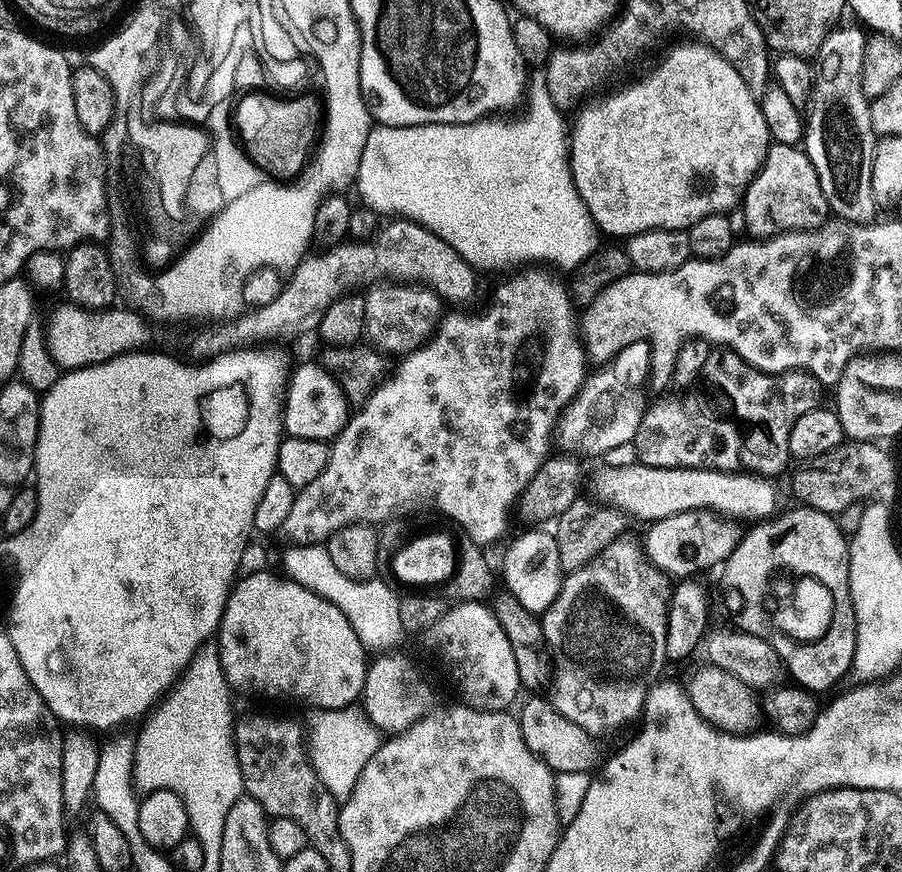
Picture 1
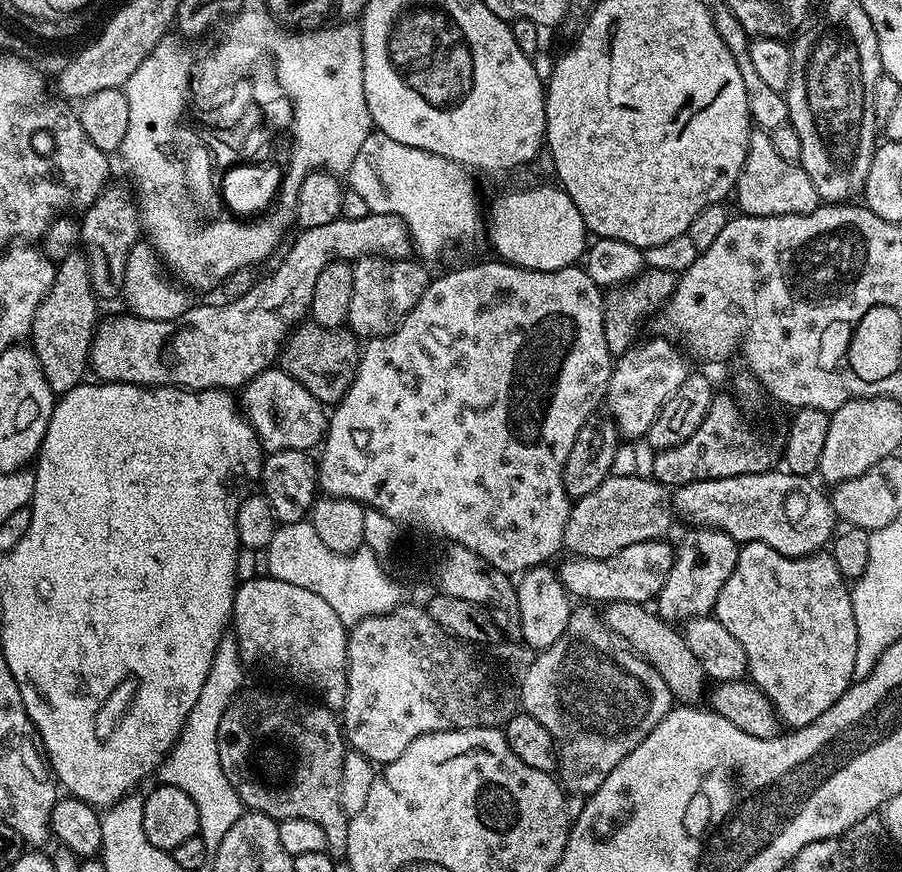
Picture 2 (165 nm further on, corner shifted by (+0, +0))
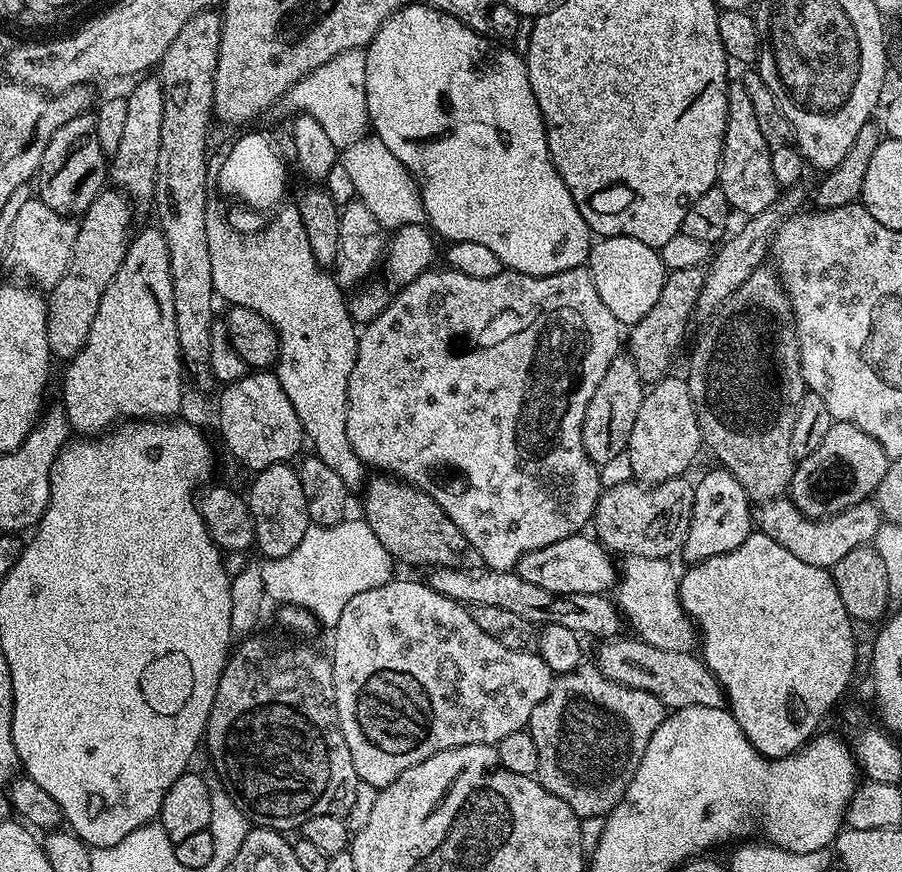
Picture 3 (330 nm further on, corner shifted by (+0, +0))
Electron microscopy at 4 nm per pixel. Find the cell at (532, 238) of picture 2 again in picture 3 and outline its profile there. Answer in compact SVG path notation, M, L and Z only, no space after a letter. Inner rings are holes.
M422 2L405 3L393 16L386 18L386 22L382 22L378 34L374 34L366 49L368 123L375 136L386 142L390 154L394 154L394 158L398 158L398 162L402 162L402 166L406 166L416 179L427 223L441 241L457 240L460 244L477 244L478 247L493 252L504 263L501 265L505 269L527 276L562 274L566 270L587 265L594 243L594 233L589 228L586 218L582 218L566 182L562 182L550 158L544 119L540 113L538 98L534 98L534 90L530 86L525 57L521 53L519 56L518 53L511 52L508 48L511 47L493 42L487 35L474 31L470 25L463 24L457 16L452 16L448 12L439 12L437 8L431 8Z

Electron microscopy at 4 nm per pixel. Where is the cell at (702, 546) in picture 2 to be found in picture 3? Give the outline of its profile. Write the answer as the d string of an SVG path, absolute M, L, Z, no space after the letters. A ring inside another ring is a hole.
M715 467L694 484L693 513L682 549L682 556L688 559L689 565L738 550L738 546L742 546L742 542L746 542L754 530L754 504L749 500L742 482L738 482L728 468Z

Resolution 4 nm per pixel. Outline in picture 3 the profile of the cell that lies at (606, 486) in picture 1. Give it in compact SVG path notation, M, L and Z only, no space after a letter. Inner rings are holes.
M790 498L763 501L754 512L754 524L759 531L765 532L770 538L786 546L786 550L790 550L794 558L802 558L802 562L810 562L810 566L829 570L842 558L846 558L850 550L871 545L881 523L880 508L872 498L858 502L824 520L812 520L806 514L802 514Z

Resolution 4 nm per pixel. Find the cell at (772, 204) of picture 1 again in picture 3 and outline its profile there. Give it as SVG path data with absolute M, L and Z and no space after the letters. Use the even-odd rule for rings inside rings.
M729 83L726 134L718 181L722 194L726 194L729 209L736 211L737 208L738 211L744 212L745 217L750 217L776 203L782 189L774 178L774 169L770 166L771 157L772 149L769 148L766 138L762 138L762 130L758 127L758 117L754 114L750 94L746 94L743 83Z

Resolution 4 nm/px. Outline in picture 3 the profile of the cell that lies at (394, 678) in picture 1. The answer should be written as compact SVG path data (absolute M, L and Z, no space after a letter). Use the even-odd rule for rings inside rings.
M393 578L388 584L378 586L377 589L365 590L357 594L346 603L338 624L334 627L332 636L332 673L334 674L334 694L336 695L336 709L338 710L338 722L342 730L342 738L346 738L346 746L350 746L350 758L354 762L354 770L357 777L363 783L374 786L377 790L386 787L398 774L410 770L410 766L418 766L426 758L438 754L442 750L450 750L458 746L470 746L471 744L499 744L506 734L525 731L528 727L530 714L534 714L534 706L546 698L552 689L554 673L546 662L536 652L519 652L518 650L506 650L502 642L490 638L486 630L474 622L471 611L457 600L446 598L446 594L438 594L438 591L423 579L399 580Z

